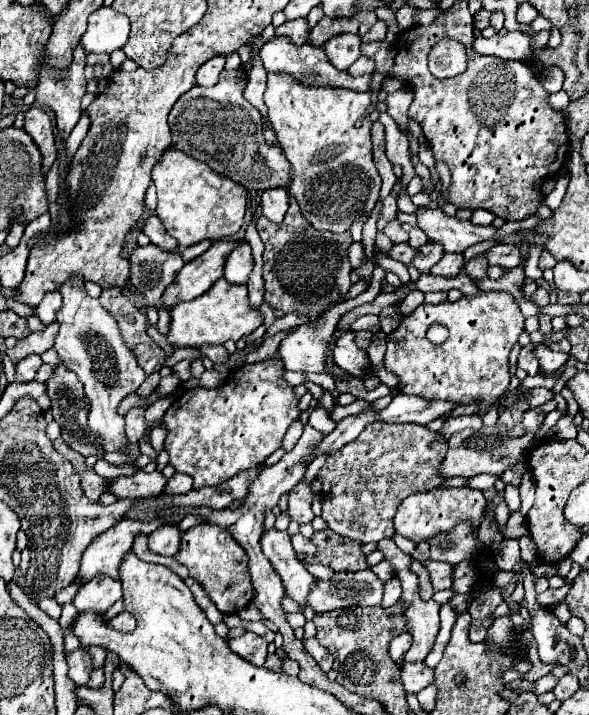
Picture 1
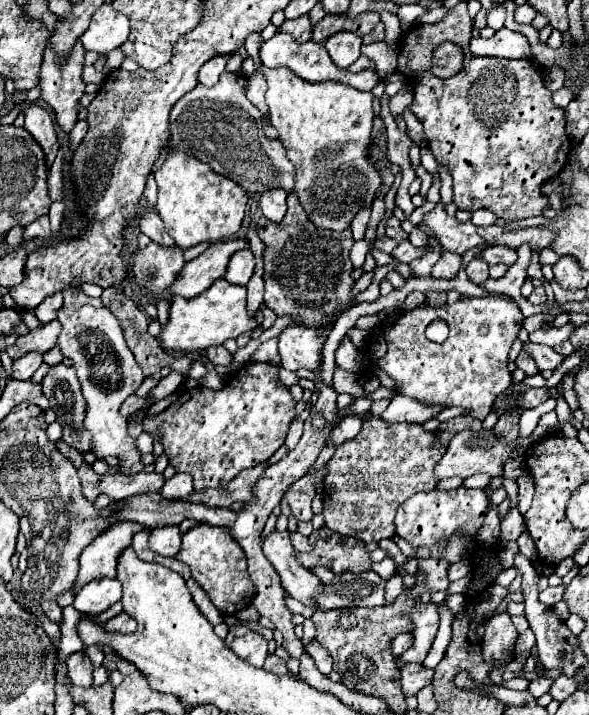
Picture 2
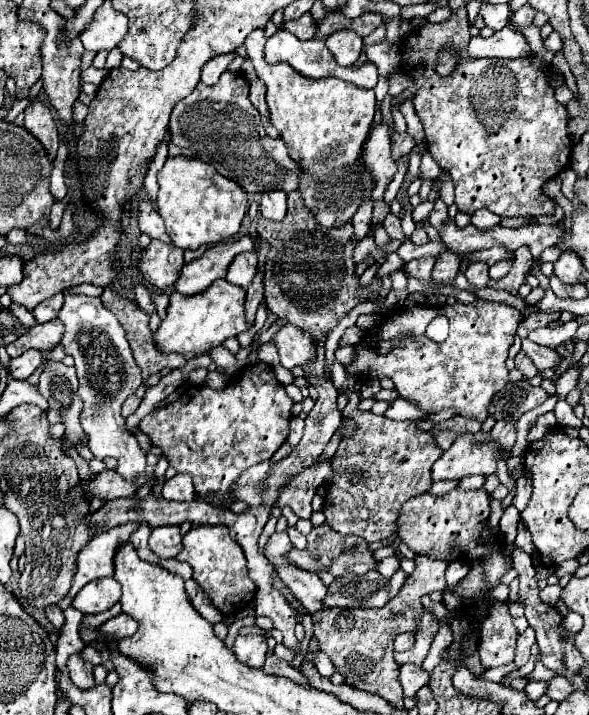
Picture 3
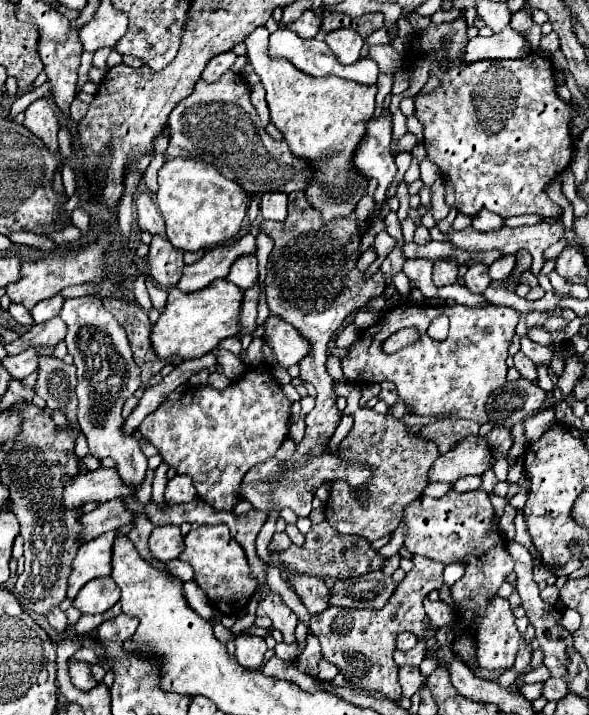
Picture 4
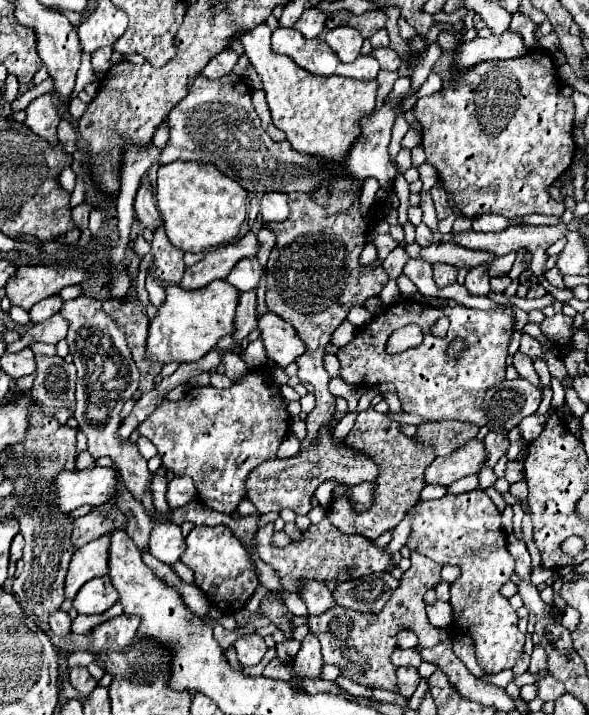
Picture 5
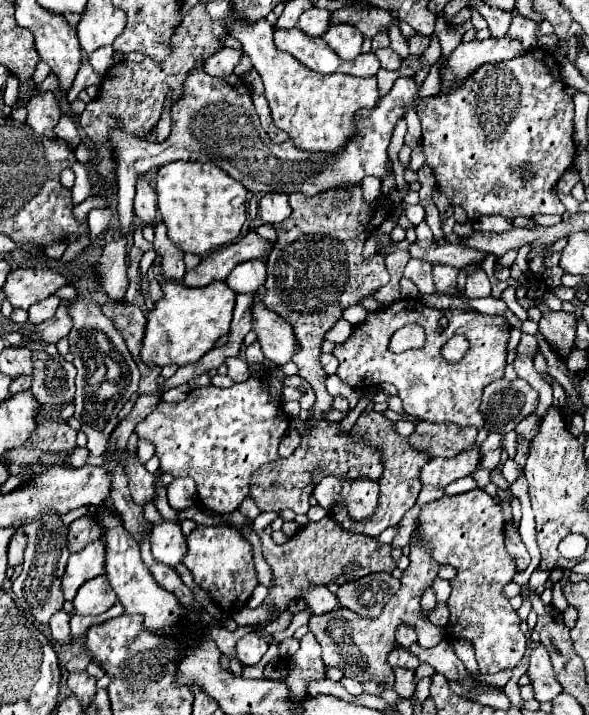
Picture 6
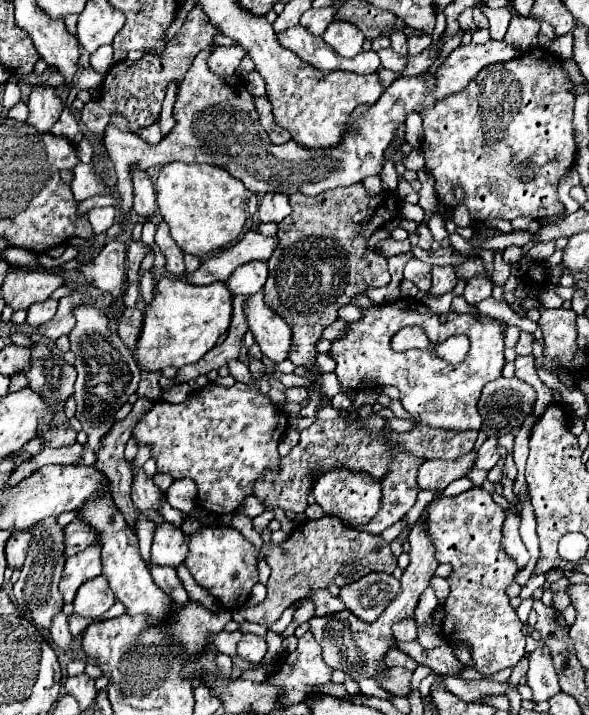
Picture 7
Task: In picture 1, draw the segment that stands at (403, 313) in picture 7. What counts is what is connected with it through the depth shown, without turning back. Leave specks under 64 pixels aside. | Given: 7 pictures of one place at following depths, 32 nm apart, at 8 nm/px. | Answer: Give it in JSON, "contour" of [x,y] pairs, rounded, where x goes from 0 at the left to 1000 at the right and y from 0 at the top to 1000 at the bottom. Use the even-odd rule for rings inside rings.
{"contour":[[[815,408],[815,414],[784,414],[774,422],[747,422],[747,425],[713,425],[696,442],[686,442],[679,456],[659,467],[659,490],[655,490],[655,515],[676,523],[679,537],[676,545],[686,551],[720,554],[727,559],[774,559],[781,565],[798,565],[812,554],[822,559],[815,582],[842,562],[842,557],[862,543],[866,520],[862,520],[862,495],[869,484],[879,478],[890,464],[890,442],[866,408]],[[733,453],[750,453],[764,462],[764,470],[754,481],[733,481],[723,476],[723,462]]]}

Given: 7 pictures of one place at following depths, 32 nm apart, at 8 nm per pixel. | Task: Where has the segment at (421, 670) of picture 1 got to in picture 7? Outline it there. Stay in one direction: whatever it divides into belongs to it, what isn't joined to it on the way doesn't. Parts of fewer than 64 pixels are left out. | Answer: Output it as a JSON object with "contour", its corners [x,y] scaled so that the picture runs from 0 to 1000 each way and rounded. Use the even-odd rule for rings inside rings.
{"contour":[[[659,934],[652,940],[652,945],[642,945],[638,954],[655,965],[666,968],[669,973],[693,973],[699,968],[699,957],[696,957],[699,940],[686,937],[686,934]]]}

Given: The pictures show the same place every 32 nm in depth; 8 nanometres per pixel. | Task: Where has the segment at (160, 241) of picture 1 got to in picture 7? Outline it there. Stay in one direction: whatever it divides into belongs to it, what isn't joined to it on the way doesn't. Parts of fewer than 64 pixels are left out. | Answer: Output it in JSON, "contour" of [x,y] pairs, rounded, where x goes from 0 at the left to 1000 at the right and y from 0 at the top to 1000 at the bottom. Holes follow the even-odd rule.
{"contour":[[[228,238],[224,255],[228,255],[228,297],[241,308],[255,308],[261,302],[261,297],[265,297],[265,269],[261,269],[261,257],[238,238]]]}

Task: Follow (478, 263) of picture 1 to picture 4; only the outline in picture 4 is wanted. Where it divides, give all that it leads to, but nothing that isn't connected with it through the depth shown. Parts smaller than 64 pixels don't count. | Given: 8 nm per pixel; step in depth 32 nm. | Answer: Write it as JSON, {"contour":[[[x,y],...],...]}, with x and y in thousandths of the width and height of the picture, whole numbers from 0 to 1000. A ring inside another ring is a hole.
{"contour":[[[801,369],[795,375],[795,380],[788,383],[791,389],[791,400],[798,408],[822,408],[832,400],[832,389],[829,389],[829,372],[825,369]]]}

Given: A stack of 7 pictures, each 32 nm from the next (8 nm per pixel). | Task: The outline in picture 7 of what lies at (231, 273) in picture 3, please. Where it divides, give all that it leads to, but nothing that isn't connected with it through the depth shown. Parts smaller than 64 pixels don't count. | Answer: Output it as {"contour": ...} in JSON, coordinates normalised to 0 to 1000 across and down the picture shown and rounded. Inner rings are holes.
{"contour":[[[435,364],[435,366],[411,369],[407,375],[401,375],[384,397],[387,397],[394,411],[424,414],[424,411],[435,411],[435,408],[445,406],[445,400],[452,394],[452,386],[455,386],[452,369]]]}

